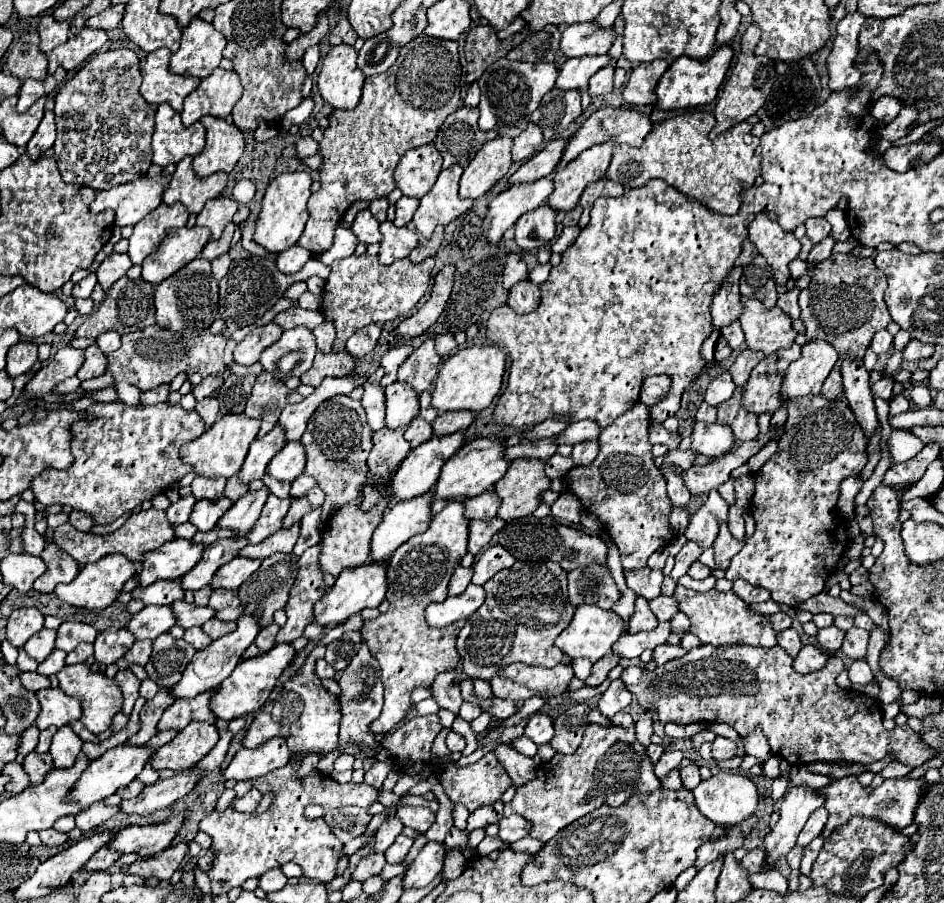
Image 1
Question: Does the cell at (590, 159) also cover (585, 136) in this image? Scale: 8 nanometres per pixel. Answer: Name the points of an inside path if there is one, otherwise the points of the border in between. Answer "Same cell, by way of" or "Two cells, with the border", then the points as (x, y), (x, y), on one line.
Two cells, with the border (553, 179), (555, 174), (563, 166), (566, 166), (566, 163), (578, 158), (579, 154), (582, 154), (585, 150), (605, 142), (612, 142), (615, 145)

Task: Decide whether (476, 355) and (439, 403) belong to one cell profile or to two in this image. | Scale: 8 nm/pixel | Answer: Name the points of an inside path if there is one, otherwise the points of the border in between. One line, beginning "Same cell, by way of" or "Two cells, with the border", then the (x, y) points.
Same cell, by way of (463, 380)

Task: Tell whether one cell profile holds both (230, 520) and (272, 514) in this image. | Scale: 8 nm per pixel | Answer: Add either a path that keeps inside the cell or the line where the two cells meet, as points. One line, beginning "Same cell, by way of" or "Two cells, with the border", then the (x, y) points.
Two cells, with the border (246, 539), (247, 534), (256, 526), (270, 493)

